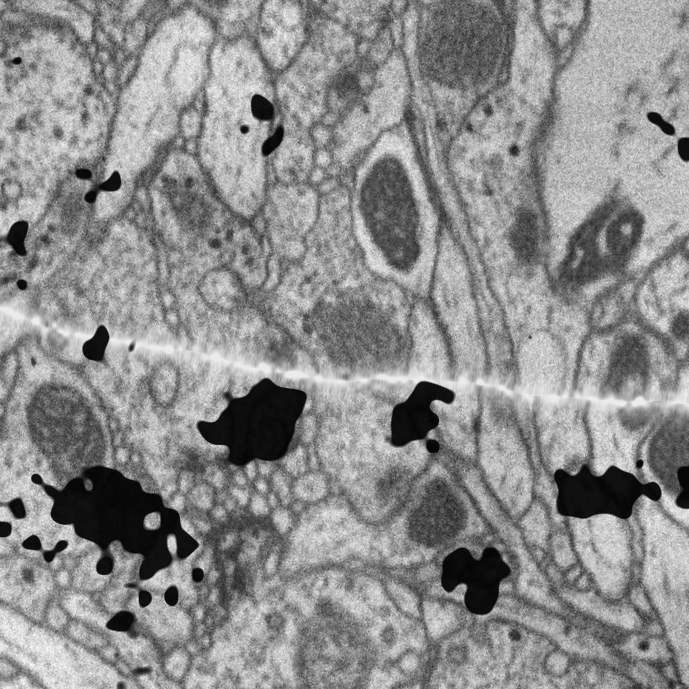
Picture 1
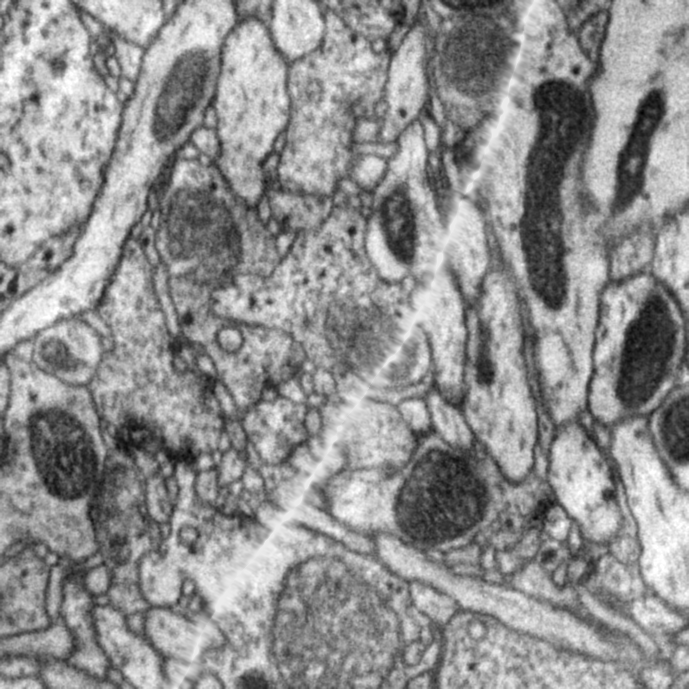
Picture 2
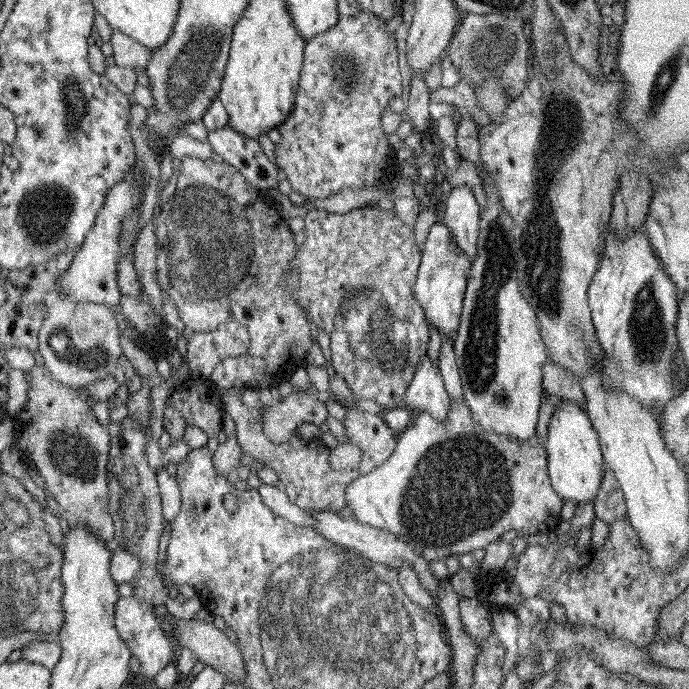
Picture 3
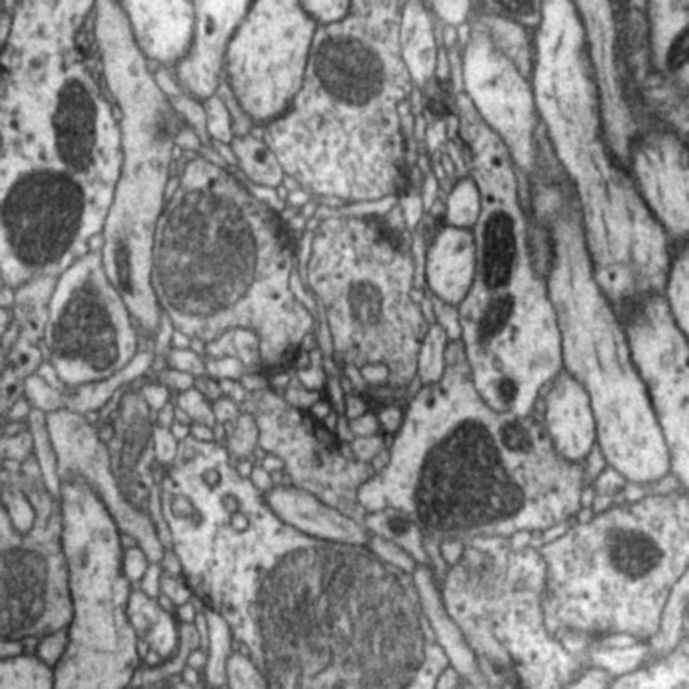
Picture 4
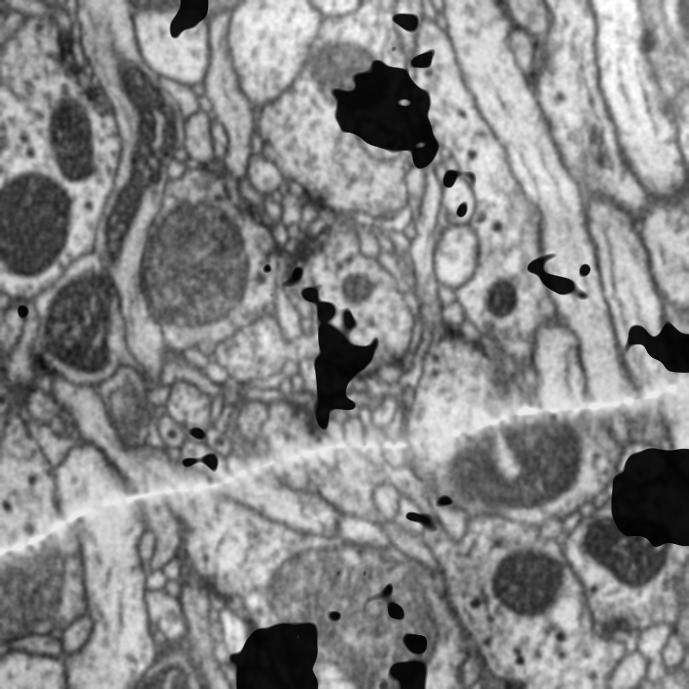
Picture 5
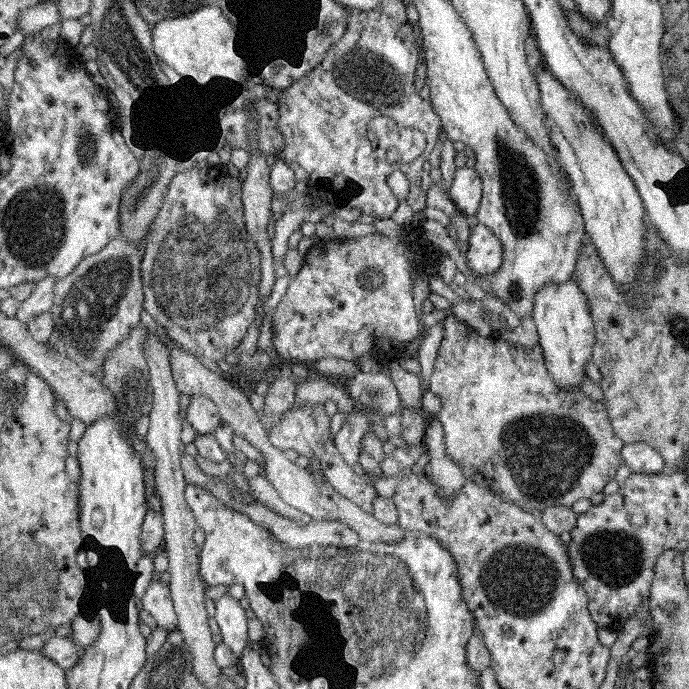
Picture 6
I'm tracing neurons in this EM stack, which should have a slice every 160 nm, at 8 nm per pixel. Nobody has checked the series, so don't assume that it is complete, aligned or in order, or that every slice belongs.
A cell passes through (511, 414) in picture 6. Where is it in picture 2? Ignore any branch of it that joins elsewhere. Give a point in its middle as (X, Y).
(439, 501)

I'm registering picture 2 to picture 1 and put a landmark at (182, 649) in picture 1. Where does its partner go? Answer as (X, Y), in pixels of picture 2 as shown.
(170, 655)

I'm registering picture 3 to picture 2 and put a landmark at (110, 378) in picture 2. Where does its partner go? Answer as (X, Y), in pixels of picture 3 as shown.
(114, 370)

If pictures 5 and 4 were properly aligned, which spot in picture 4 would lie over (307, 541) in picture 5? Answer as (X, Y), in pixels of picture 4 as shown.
(298, 543)

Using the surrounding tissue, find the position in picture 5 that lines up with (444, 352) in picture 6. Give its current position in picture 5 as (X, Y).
(435, 354)

